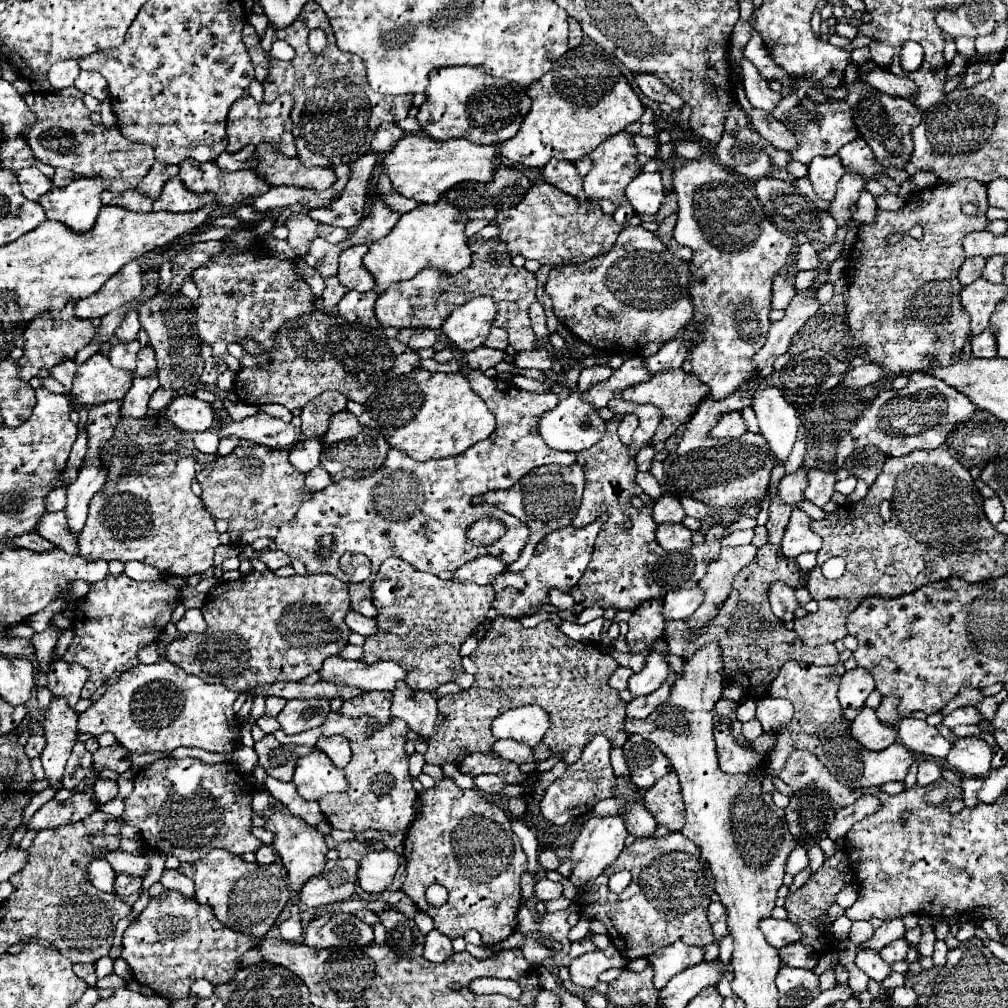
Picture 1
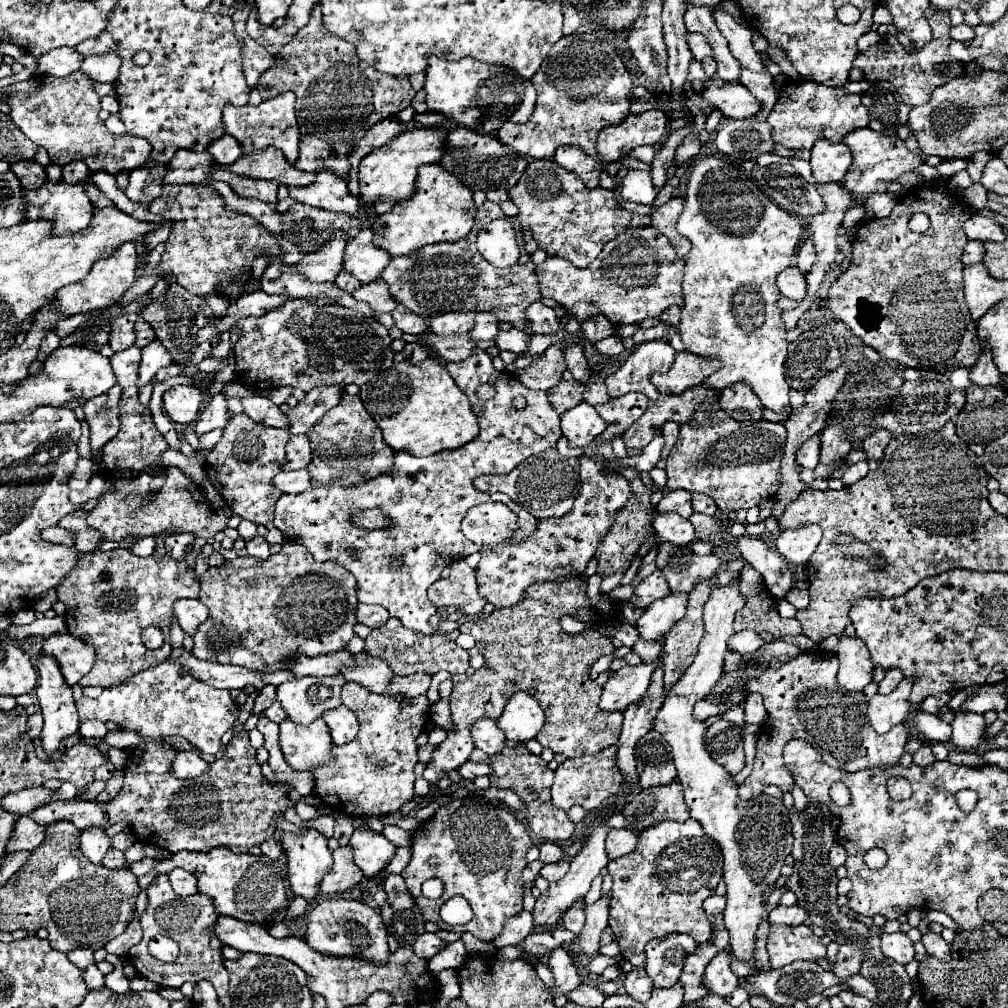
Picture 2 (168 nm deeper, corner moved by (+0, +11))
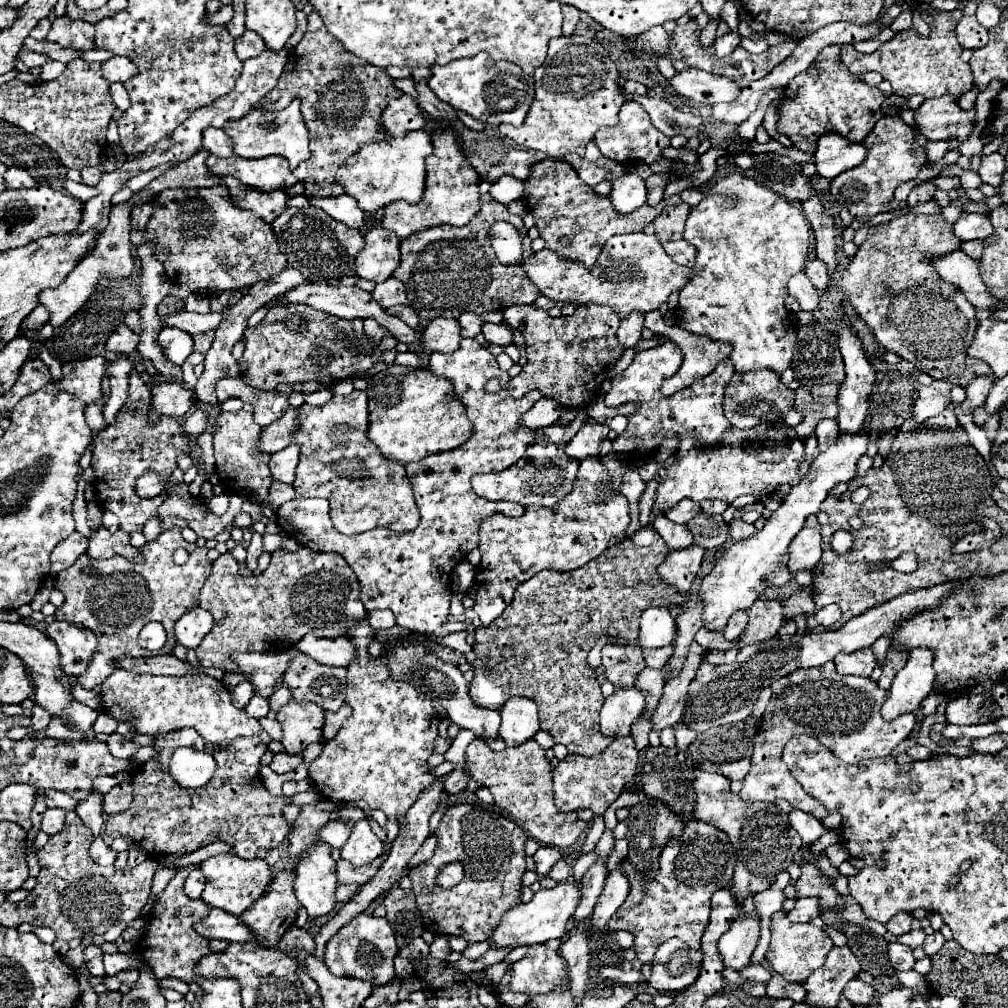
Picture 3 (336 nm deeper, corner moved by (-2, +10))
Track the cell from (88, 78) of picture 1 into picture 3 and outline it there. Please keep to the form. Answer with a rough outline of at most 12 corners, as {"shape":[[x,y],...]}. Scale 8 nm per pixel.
{"shape":[[115,55],[103,63],[107,81],[125,83],[137,75],[127,57]]}

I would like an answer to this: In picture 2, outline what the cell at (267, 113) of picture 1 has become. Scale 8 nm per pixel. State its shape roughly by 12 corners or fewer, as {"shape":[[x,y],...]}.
{"shape":[[293,92],[259,106],[227,104],[223,128],[245,154],[299,156]]}

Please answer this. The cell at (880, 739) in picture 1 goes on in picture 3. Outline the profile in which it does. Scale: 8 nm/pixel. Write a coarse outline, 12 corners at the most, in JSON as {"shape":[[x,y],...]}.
{"shape":[[917,647],[895,675],[885,721],[915,711],[933,691],[933,651]]}

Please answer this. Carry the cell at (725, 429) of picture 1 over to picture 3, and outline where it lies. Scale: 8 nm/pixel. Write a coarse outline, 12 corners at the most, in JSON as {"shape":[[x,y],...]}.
{"shape":[[769,369],[735,373],[723,411],[737,429],[783,421],[791,391]]}

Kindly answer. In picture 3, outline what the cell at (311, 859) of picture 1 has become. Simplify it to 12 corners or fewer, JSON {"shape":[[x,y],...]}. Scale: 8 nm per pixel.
{"shape":[[317,843],[295,865],[295,895],[309,917],[337,905],[335,861]]}

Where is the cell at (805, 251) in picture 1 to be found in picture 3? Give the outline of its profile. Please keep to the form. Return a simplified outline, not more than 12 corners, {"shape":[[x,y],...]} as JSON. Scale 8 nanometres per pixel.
{"shape":[[819,259],[809,261],[805,275],[819,293],[829,285],[827,265]]}

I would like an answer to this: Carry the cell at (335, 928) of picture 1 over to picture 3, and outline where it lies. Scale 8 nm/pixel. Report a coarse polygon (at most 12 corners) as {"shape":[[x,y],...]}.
{"shape":[[361,913],[329,941],[333,975],[387,985],[397,943],[389,923]]}

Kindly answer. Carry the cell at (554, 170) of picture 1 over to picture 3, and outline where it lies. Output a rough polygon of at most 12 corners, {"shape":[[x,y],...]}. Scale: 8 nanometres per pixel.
{"shape":[[589,141],[585,157],[567,153],[565,161],[595,187],[615,181],[625,167],[603,157]]}

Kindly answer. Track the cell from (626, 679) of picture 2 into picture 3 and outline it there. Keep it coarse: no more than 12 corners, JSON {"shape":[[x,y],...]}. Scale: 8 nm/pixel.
{"shape":[[615,689],[601,709],[601,733],[629,735],[643,715],[639,689]]}

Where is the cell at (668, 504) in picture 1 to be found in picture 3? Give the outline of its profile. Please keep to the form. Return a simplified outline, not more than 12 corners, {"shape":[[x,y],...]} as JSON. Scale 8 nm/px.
{"shape":[[691,499],[679,501],[667,519],[687,523],[701,513],[701,505]]}

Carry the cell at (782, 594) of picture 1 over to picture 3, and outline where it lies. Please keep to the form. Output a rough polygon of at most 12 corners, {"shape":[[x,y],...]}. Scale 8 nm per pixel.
{"shape":[[739,517],[731,519],[731,537],[747,539],[755,533],[753,523]]}

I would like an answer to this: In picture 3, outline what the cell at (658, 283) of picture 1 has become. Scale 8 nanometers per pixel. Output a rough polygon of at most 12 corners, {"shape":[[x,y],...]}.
{"shape":[[655,235],[611,237],[591,267],[541,249],[523,261],[537,291],[649,313],[693,269]]}

